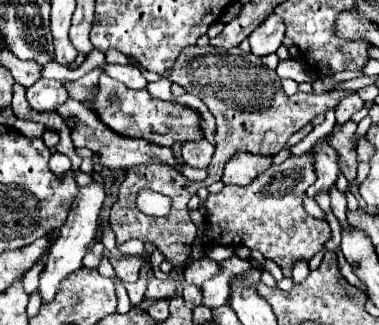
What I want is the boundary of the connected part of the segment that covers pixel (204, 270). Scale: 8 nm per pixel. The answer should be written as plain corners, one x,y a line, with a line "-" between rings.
204,256
204,258
200,258
200,260
194,260
194,262
188,264
186,270
184,270
186,282
188,282
188,284
194,284
194,286
198,286
198,288
200,288
206,280
218,276
220,272
222,272
220,264
218,264
216,260
212,260
212,258
208,258
208,256

